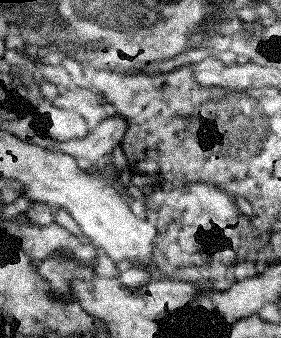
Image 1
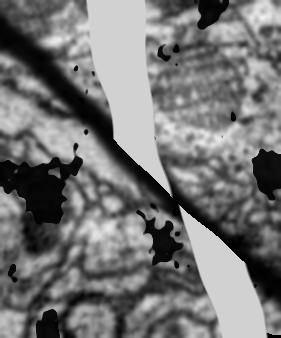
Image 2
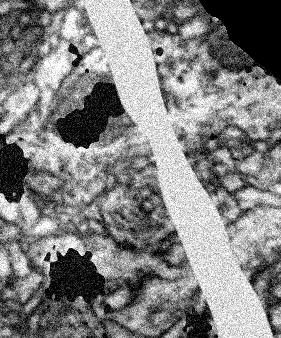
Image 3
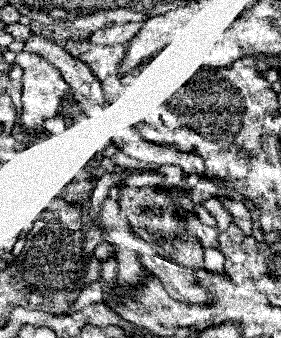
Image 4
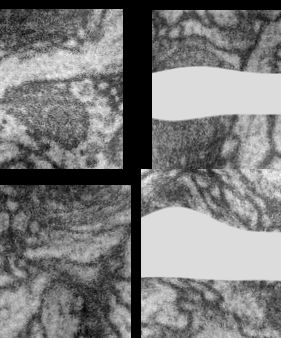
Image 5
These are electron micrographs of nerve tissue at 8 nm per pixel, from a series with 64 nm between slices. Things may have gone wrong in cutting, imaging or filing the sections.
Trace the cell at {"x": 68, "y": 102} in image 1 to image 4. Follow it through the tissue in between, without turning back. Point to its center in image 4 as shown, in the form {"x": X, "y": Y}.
{"x": 44, "y": 88}

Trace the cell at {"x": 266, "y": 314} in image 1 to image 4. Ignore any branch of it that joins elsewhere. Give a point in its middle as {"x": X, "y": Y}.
{"x": 214, "y": 261}

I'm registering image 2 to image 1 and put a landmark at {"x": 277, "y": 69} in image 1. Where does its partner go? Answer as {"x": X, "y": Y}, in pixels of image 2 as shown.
{"x": 242, "y": 24}

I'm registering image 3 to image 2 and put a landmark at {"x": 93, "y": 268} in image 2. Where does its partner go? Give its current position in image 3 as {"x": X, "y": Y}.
{"x": 160, "y": 334}

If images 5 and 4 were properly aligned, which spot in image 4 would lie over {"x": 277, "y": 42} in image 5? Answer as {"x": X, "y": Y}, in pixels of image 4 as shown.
{"x": 114, "y": 188}

